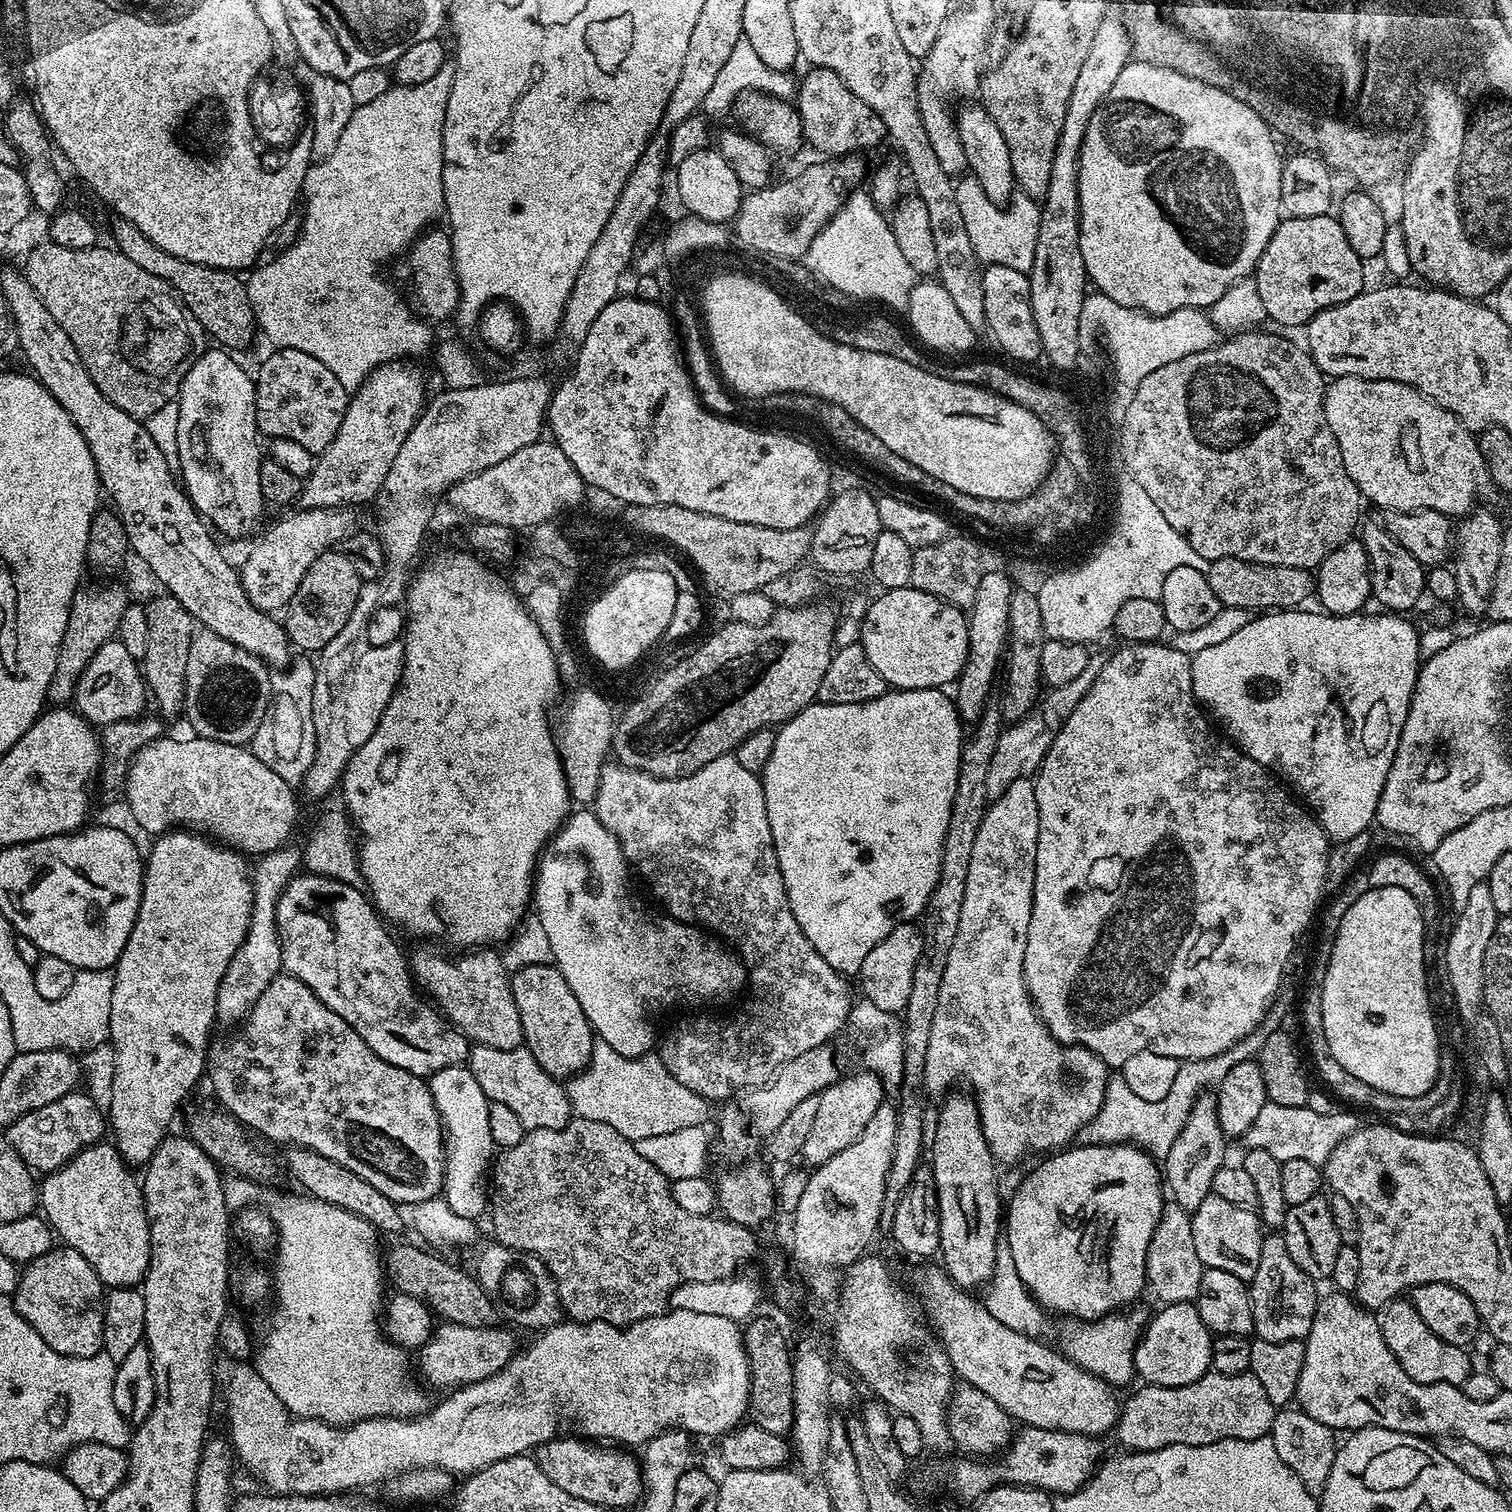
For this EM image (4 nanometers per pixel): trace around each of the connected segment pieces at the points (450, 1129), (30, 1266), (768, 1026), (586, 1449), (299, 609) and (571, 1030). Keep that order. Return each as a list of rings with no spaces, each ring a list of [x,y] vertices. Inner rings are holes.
[[[452,1065],[441,1068],[429,1079],[429,1088],[434,1098],[436,1109],[439,1110],[440,1121],[445,1132],[445,1169],[442,1194],[447,1204],[458,1216],[477,1219],[483,1208],[486,1208],[486,1188],[480,1182],[489,1171],[495,1144],[490,1136],[489,1103],[482,1092],[481,1086],[475,1081],[471,1071],[463,1065]]]
[[[54,1246],[46,1254],[23,1265],[20,1280],[16,1283],[14,1303],[17,1314],[37,1332],[42,1342],[46,1342],[46,1346],[50,1346],[50,1350],[63,1356],[90,1358],[97,1356],[104,1347],[102,1330],[104,1329],[105,1295],[105,1285],[101,1284],[90,1262],[86,1262],[86,1258],[78,1254],[78,1250],[67,1246]]]
[[[732,754],[714,758],[714,762],[706,762],[706,766],[702,766],[702,770],[689,776],[679,776],[673,780],[658,778],[649,772],[628,768],[619,762],[608,762],[600,772],[594,803],[596,803],[594,805],[596,817],[600,819],[602,826],[606,826],[606,830],[610,830],[618,838],[625,860],[634,869],[635,875],[637,872],[648,883],[649,890],[660,899],[659,907],[676,920],[699,926],[701,929],[723,938],[739,953],[746,969],[747,987],[749,989],[752,987],[752,996],[756,999],[746,1001],[744,1008],[730,1013],[729,1016],[692,1016],[689,1020],[680,1020],[665,1034],[661,1044],[659,1041],[658,1055],[664,1064],[664,1069],[674,1078],[678,1078],[678,1082],[682,1082],[682,1086],[686,1086],[686,1090],[694,1090],[694,1094],[704,1097],[709,1102],[731,1101],[737,1094],[771,1080],[781,1066],[790,1062],[790,1058],[794,1058],[798,1054],[806,1054],[806,1050],[825,1047],[829,1043],[828,1039],[839,1028],[845,1027],[846,1021],[849,1019],[849,1011],[854,1004],[854,1001],[852,1002],[848,997],[849,981],[838,970],[834,970],[834,966],[830,966],[830,962],[826,962],[826,958],[822,958],[822,954],[818,954],[818,950],[814,950],[814,946],[810,946],[806,934],[802,934],[802,930],[798,926],[798,918],[794,918],[794,914],[790,910],[786,886],[782,882],[782,870],[778,866],[778,854],[774,850],[774,838],[770,834],[770,818],[766,814],[764,786],[757,773],[745,770]]]
[[[562,1436],[539,1444],[534,1449],[534,1457],[542,1473],[555,1485],[583,1501],[594,1502],[611,1510],[628,1508],[641,1499],[644,1480],[641,1461],[636,1456],[619,1456],[608,1448],[599,1448],[596,1444],[575,1440],[572,1436]]]
[[[329,550],[314,558],[314,562],[310,562],[310,570],[302,574],[302,582],[298,582],[298,590],[294,590],[294,598],[290,598],[282,616],[289,645],[293,649],[301,648],[304,654],[320,653],[326,642],[332,641],[338,630],[346,626],[346,618],[350,618],[350,610],[354,610],[354,602],[358,602],[361,583],[352,557],[343,551]]]
[[[525,964],[517,972],[511,973],[514,1002],[518,1002],[518,1018],[522,1018],[522,1034],[524,1044],[538,1058],[538,1064],[552,1076],[571,1078],[583,1069],[589,1054],[592,1052],[594,1033],[592,1023],[586,1018],[582,1006],[578,1006],[578,998],[574,998],[574,990],[566,982],[559,968],[552,964]]]

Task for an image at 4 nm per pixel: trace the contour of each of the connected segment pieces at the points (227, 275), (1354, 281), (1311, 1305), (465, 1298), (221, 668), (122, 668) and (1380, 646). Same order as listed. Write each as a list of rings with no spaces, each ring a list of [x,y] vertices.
[[[116,216],[112,224],[112,240],[116,251],[122,253],[130,262],[142,266],[146,274],[154,274],[162,278],[172,287],[173,292],[180,297],[185,309],[193,320],[197,320],[209,337],[212,336],[217,345],[228,350],[244,348],[255,336],[258,336],[256,315],[250,306],[248,285],[239,275],[223,268],[207,268],[194,262],[186,262],[186,258],[174,258],[174,254],[166,254],[134,222]]]
[[[1335,215],[1315,216],[1314,218],[1281,219],[1274,230],[1266,250],[1262,250],[1260,261],[1255,266],[1254,277],[1258,286],[1258,295],[1265,308],[1265,317],[1284,328],[1296,328],[1307,325],[1322,310],[1350,302],[1358,293],[1365,291],[1364,261],[1354,254],[1339,219]]]
[[[1265,1235],[1262,1254],[1258,1254],[1258,1270],[1254,1270],[1254,1278],[1248,1284],[1255,1335],[1266,1342],[1290,1342],[1307,1338],[1318,1303],[1315,1287],[1317,1285],[1312,1277],[1301,1270],[1294,1258],[1290,1258],[1290,1250],[1286,1250],[1283,1235]]]
[[[396,1244],[389,1252],[386,1252],[386,1276],[391,1287],[396,1292],[405,1292],[408,1296],[413,1296],[424,1301],[437,1317],[450,1324],[461,1324],[462,1326],[474,1326],[475,1328],[495,1328],[501,1323],[502,1317],[486,1293],[484,1287],[476,1281],[475,1275],[463,1272],[460,1268],[455,1268],[448,1260],[443,1260],[443,1255],[432,1250],[415,1248],[412,1244]]]
[[[209,630],[195,633],[190,642],[190,658],[186,658],[186,678],[184,679],[184,710],[188,716],[188,724],[195,735],[201,740],[226,742],[227,744],[247,745],[258,730],[264,716],[268,713],[268,706],[274,695],[274,680],[270,675],[269,665],[250,654],[234,642],[219,636]]]
[[[113,638],[96,651],[86,670],[82,670],[80,681],[76,683],[74,708],[89,724],[103,726],[139,717],[145,711],[144,696],[146,685],[141,665],[119,638]]]
[[[1320,610],[1304,611],[1265,611],[1263,614],[1257,615],[1260,616],[1257,620],[1256,617],[1249,619],[1248,623],[1242,626],[1242,630],[1237,630],[1231,638],[1226,638],[1221,643],[1202,650],[1192,657],[1192,689],[1197,701],[1215,717],[1218,724],[1218,719],[1220,719],[1219,727],[1226,733],[1227,739],[1235,744],[1241,752],[1245,752],[1254,762],[1258,762],[1264,768],[1275,773],[1285,785],[1291,786],[1293,789],[1296,787],[1304,795],[1303,803],[1320,821],[1329,841],[1339,842],[1346,838],[1354,838],[1354,834],[1368,832],[1373,827],[1378,810],[1378,798],[1382,794],[1386,774],[1390,774],[1390,766],[1394,762],[1394,754],[1398,750],[1402,728],[1416,689],[1416,674],[1420,671],[1422,663],[1420,633],[1417,625],[1412,625],[1408,618],[1400,614],[1333,616]]]

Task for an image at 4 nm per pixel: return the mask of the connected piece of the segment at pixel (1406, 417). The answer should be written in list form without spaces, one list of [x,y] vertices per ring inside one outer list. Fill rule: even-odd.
[[[1338,376],[1325,387],[1324,413],[1342,450],[1346,474],[1354,478],[1367,503],[1369,500],[1389,512],[1420,512],[1429,508],[1449,518],[1463,518],[1473,511],[1476,487],[1489,479],[1477,437],[1454,413],[1438,407],[1417,388],[1393,380]]]

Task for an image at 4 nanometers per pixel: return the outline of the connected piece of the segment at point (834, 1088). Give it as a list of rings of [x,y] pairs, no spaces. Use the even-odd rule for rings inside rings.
[[[861,1070],[853,1076],[841,1075],[829,1088],[824,1089],[818,1096],[818,1115],[814,1117],[814,1127],[804,1143],[802,1160],[808,1166],[825,1164],[838,1150],[846,1150],[862,1130],[866,1130],[866,1122],[874,1118],[874,1110],[878,1110],[880,1104],[885,1103],[886,1093],[879,1077],[872,1071]]]

